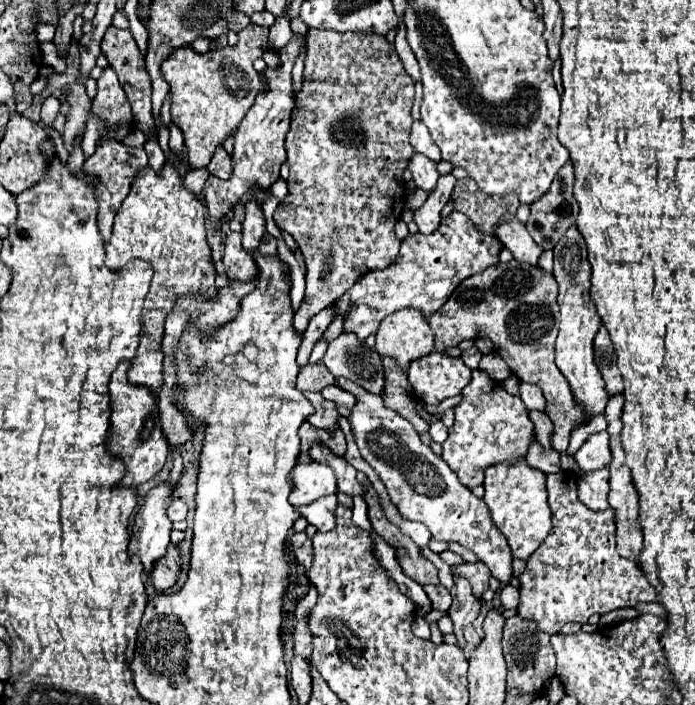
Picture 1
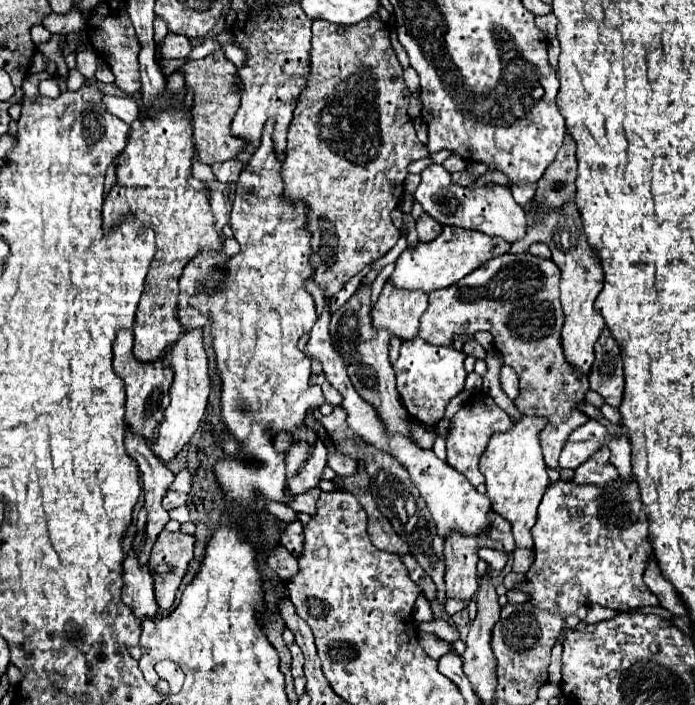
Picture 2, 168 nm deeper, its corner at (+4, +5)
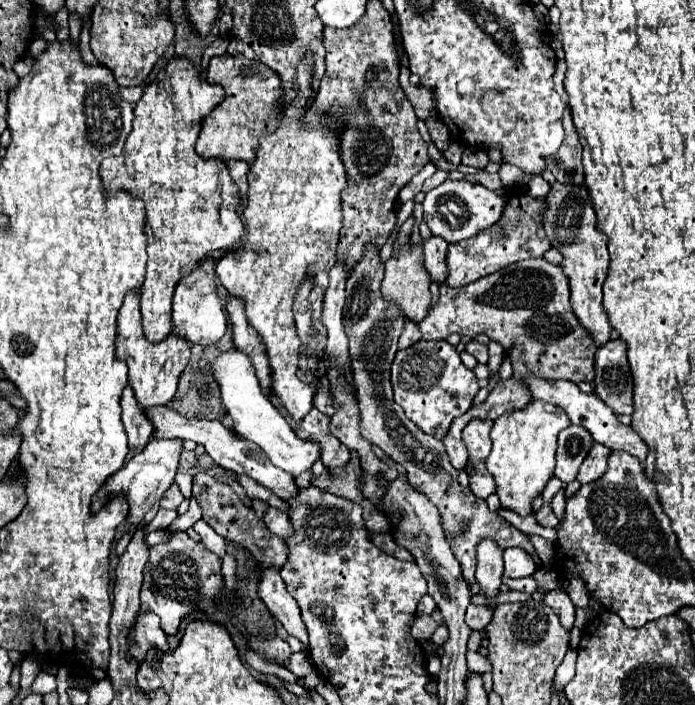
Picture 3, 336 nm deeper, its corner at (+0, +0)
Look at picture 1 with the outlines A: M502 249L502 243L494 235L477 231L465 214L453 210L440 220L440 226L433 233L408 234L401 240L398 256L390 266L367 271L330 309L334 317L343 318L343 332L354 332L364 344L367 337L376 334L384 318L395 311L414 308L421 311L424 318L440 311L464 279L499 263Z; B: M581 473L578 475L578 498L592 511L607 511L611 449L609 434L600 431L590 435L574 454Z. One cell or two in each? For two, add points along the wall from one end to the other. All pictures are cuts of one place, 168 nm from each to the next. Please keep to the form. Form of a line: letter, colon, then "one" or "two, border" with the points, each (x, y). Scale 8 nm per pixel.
A: one
B: two, border (608, 468), (599, 467), (595, 470), (581, 472)

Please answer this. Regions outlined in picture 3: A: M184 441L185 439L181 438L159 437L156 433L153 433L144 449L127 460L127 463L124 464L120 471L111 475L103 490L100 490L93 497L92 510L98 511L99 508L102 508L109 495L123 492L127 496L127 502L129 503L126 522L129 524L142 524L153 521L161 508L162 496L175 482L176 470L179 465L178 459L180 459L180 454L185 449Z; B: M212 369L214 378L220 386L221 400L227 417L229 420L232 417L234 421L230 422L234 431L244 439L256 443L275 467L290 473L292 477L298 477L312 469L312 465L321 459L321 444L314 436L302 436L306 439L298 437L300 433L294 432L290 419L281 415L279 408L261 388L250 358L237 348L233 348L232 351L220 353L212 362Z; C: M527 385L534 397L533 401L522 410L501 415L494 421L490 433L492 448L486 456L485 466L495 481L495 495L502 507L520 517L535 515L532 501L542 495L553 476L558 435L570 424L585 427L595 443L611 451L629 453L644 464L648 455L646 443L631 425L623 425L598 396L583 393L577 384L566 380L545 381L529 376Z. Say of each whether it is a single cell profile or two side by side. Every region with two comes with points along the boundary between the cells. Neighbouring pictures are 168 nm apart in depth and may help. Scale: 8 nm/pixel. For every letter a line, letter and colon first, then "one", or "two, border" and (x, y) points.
A: one
B: one
C: two, border (534, 399), (538, 398), (559, 406), (566, 413), (571, 423)

